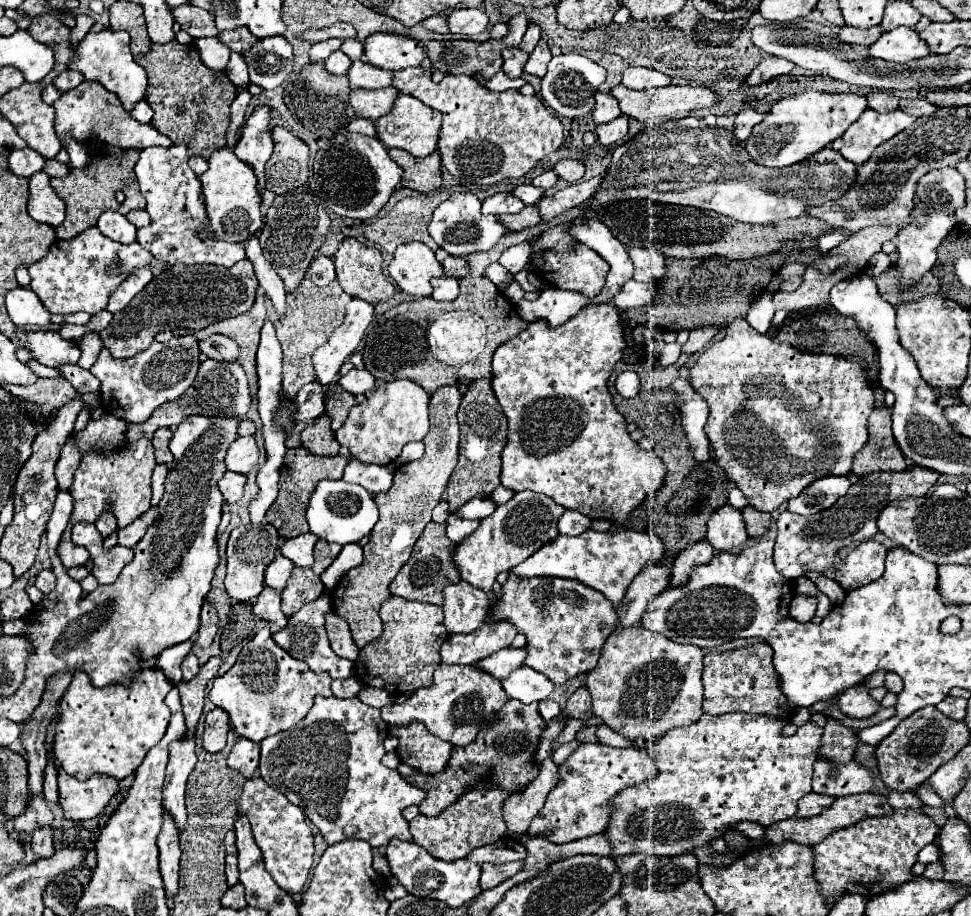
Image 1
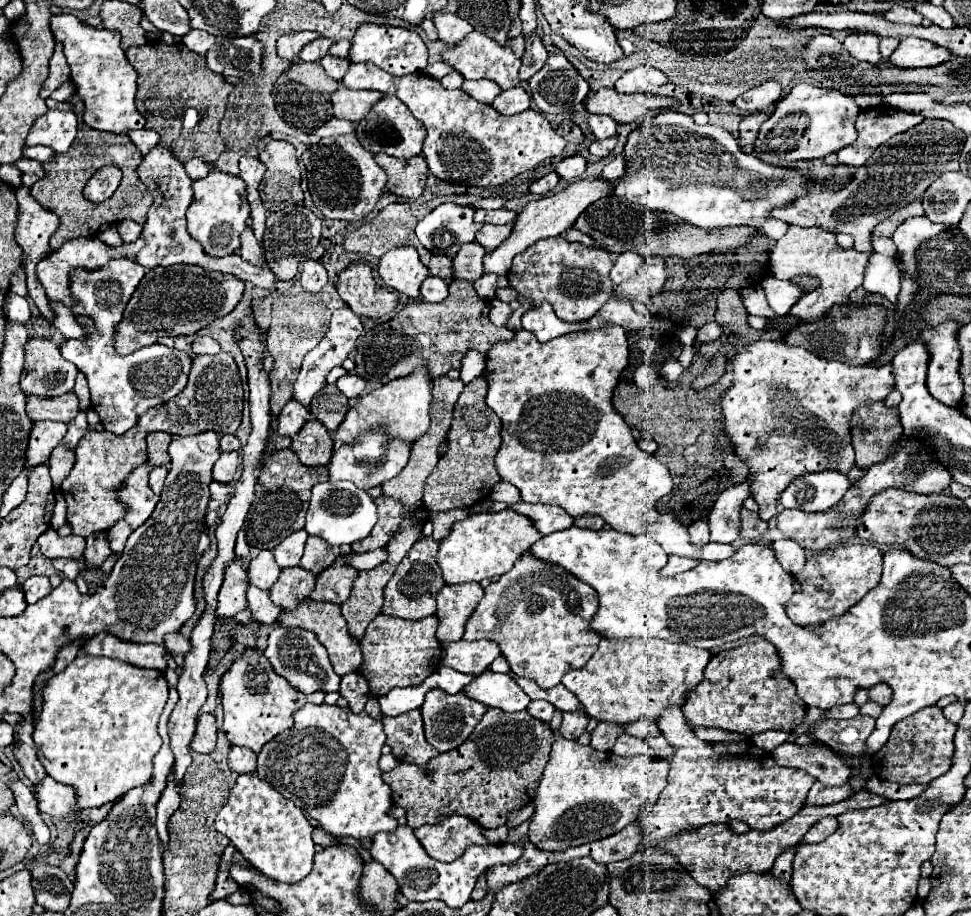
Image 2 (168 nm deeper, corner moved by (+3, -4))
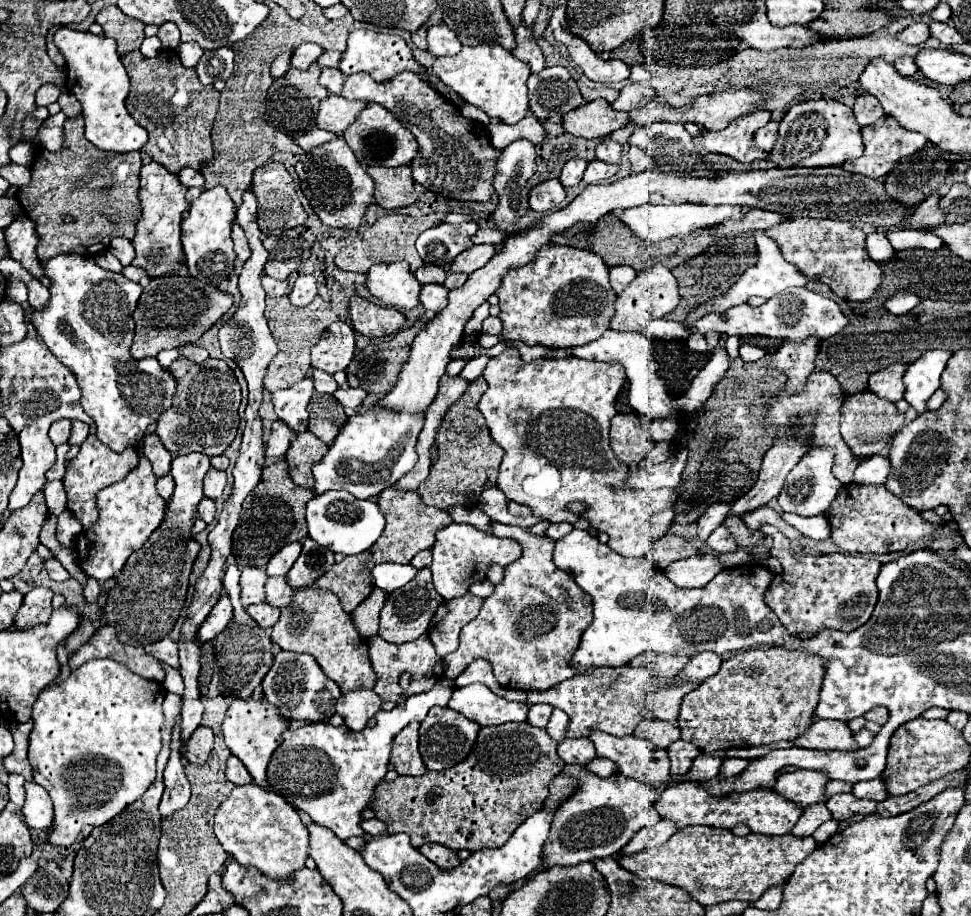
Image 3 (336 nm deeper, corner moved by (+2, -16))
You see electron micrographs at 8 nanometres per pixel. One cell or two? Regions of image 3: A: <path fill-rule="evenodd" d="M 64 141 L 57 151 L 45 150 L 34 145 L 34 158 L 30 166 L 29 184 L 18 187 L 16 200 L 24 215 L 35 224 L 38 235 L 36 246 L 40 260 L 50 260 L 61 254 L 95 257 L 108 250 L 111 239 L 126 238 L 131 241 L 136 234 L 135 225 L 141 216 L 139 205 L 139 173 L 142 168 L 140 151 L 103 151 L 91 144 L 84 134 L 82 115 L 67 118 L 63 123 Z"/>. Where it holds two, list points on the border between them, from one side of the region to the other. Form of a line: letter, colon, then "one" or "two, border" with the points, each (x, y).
A: one

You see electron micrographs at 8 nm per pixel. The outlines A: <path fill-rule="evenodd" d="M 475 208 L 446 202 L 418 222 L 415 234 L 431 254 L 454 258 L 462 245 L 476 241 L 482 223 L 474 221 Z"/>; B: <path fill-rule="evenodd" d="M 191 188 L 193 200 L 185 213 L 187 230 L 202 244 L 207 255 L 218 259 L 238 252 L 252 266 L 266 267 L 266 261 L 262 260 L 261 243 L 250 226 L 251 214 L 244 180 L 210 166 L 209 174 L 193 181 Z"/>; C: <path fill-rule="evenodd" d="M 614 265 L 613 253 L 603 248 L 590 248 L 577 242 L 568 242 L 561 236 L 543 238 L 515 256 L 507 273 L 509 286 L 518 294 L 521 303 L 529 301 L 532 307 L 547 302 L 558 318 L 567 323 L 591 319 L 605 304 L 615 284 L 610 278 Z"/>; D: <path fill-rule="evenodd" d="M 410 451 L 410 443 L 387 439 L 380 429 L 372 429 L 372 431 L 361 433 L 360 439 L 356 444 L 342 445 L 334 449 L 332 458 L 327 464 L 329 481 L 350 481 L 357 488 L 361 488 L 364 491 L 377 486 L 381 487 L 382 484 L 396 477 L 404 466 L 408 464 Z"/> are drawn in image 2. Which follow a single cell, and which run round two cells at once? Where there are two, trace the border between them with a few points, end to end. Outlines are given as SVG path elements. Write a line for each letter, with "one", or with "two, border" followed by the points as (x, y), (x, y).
A: one
B: two, border (249, 227), (239, 236), (240, 244), (238, 251)
C: one
D: one

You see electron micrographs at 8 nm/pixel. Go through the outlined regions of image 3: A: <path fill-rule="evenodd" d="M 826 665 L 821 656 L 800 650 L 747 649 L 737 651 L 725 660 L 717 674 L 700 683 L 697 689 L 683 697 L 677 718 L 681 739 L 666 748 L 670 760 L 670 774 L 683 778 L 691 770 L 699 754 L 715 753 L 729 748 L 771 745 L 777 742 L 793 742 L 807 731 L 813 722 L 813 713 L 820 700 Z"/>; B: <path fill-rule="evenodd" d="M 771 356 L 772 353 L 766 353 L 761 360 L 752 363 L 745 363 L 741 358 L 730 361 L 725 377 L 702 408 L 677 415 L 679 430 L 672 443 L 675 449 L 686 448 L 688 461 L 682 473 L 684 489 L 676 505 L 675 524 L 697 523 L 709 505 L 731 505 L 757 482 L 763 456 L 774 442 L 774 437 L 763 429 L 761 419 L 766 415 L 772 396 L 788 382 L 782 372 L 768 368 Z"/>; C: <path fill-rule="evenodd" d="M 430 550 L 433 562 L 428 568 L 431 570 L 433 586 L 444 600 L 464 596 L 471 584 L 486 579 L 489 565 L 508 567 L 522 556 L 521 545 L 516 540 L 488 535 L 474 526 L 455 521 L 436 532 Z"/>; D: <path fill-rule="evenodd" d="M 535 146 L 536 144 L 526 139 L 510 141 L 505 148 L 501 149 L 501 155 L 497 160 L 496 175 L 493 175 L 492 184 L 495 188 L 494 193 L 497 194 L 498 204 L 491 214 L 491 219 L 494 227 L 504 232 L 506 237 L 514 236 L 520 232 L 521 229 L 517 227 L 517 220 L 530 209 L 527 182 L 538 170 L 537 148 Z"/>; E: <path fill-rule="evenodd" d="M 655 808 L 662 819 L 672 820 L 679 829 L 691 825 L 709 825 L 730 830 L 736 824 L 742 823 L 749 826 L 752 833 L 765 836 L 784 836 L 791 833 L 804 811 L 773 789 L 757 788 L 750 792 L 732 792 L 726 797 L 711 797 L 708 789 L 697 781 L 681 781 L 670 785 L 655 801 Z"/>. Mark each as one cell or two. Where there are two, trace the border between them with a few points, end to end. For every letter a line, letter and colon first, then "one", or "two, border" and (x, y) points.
A: two, border (681, 739), (689, 741), (702, 752)
B: one
C: one
D: one
E: one

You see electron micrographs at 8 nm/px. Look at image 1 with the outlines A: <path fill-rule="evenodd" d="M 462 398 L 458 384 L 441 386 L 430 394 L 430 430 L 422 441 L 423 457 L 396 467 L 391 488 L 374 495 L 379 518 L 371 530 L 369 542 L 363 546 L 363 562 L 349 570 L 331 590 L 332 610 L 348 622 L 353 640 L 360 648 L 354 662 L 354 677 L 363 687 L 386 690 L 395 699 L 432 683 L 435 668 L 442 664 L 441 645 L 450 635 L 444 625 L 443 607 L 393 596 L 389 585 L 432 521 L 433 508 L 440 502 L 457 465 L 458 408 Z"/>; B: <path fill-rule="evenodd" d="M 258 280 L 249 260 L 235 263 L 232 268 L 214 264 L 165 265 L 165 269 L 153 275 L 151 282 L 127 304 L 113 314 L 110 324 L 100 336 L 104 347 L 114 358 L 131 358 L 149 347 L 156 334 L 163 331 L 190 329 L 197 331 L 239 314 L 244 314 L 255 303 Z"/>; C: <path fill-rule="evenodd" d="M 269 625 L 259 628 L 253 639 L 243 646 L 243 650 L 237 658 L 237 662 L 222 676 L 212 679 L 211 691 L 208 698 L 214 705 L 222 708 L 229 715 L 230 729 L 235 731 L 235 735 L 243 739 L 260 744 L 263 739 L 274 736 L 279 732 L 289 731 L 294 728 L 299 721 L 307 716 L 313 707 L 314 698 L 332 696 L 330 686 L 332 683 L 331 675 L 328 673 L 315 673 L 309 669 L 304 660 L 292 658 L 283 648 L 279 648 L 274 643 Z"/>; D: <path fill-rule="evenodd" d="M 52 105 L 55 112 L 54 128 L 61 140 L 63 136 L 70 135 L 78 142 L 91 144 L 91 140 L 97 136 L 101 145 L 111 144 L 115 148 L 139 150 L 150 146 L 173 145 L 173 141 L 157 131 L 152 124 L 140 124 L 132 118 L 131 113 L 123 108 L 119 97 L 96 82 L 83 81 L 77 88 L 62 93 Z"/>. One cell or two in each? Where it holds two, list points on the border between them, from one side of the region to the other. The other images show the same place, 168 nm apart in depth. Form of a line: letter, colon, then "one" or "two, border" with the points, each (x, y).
A: two, border (391, 595), (378, 610), (378, 616), (382, 624), (380, 634), (360, 649)
B: one
C: one
D: one

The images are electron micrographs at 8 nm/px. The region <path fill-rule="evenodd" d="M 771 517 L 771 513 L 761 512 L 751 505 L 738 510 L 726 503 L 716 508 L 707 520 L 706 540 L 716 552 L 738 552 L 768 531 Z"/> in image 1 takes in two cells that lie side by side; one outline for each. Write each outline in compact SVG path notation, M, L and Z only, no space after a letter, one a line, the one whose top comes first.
M731 503L716 508L711 514L706 525L706 540L713 546L716 552L738 552L742 547L751 542L750 536L747 535L745 521L742 510L733 508Z
M751 505L742 509L742 515L751 541L760 539L768 531L772 522L771 513L761 512Z

